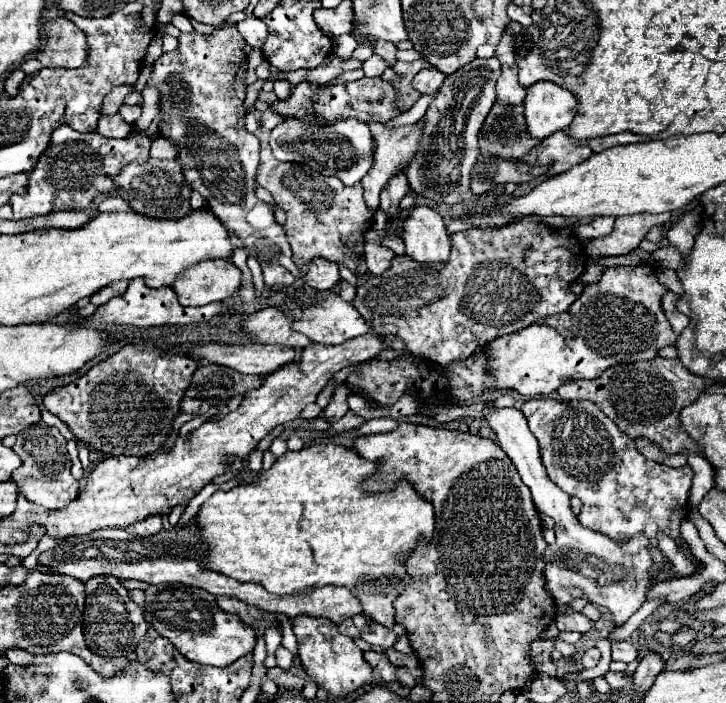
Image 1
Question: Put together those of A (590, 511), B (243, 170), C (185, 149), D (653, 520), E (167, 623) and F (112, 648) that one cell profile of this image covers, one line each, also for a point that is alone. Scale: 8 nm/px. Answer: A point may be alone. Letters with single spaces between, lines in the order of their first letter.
A D
B C
E
F

